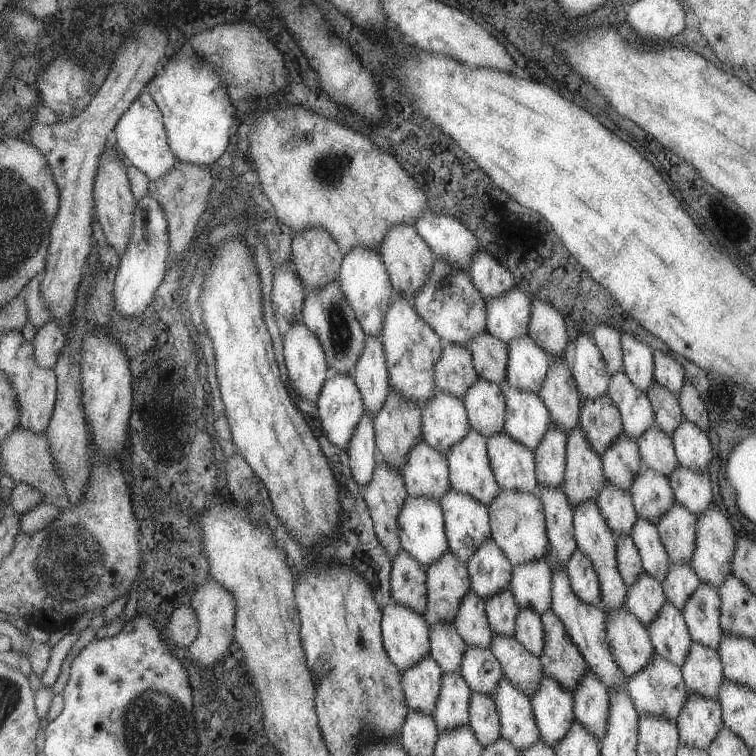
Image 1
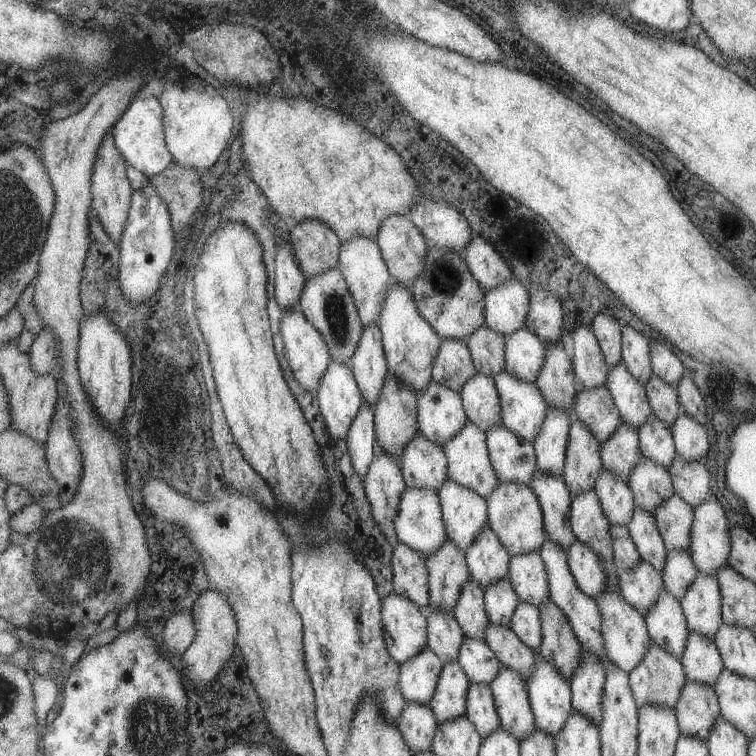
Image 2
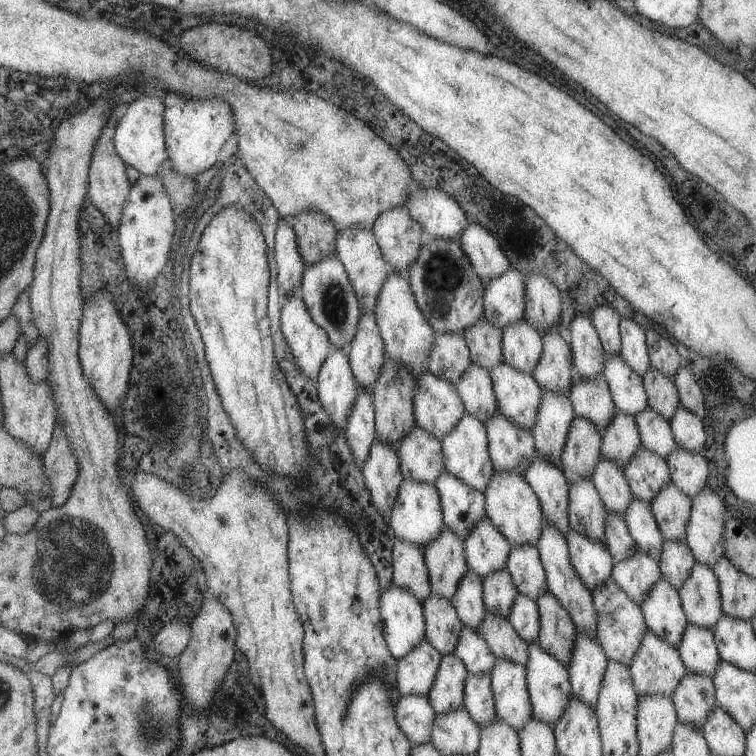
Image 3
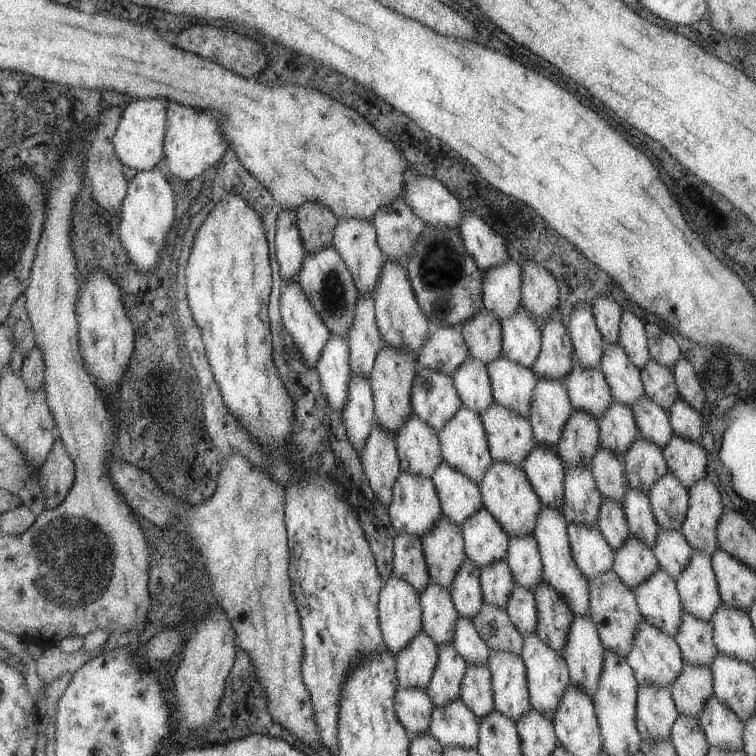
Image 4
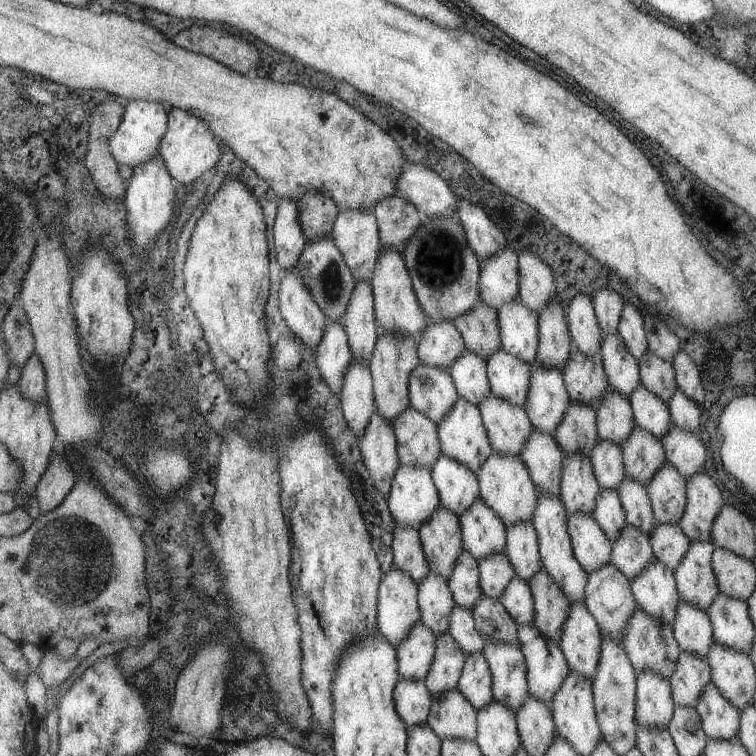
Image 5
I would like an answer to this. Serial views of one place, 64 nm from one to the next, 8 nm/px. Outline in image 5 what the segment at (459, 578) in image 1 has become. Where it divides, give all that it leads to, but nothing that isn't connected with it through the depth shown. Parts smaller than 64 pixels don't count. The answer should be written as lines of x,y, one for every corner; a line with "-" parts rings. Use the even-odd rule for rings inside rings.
439,504
427,522
419,526
418,534
428,570
448,580
462,550
458,517

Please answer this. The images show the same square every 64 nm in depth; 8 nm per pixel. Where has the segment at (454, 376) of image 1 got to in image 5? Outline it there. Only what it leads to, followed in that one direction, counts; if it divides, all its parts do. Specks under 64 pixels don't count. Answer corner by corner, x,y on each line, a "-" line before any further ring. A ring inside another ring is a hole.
443,319
443,322
428,321
416,341
418,362
447,370
451,362
455,362
466,350
462,337
449,319

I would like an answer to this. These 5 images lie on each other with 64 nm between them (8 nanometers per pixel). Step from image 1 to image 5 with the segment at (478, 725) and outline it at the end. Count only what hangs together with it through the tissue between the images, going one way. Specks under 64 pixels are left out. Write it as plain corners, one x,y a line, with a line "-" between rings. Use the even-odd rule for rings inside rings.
482,652
466,655
456,688
475,711
493,700
490,671

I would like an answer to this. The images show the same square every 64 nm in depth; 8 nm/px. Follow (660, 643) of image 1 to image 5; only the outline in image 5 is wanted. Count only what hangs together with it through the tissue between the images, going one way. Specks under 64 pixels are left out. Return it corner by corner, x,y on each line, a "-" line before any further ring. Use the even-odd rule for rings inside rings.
657,560
652,561
630,581
630,590
644,614
672,627
680,598
670,569

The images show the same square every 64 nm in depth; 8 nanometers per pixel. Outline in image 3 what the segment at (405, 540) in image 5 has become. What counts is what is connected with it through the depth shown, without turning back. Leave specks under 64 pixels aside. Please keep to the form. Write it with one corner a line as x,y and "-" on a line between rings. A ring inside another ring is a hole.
396,539
392,546
392,584
411,592
421,603
430,594
422,548

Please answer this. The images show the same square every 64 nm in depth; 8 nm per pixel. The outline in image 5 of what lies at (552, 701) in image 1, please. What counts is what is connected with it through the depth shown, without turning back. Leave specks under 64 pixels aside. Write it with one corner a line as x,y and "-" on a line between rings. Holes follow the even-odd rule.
533,624
516,626
519,650
526,667
528,696
550,705
555,690
569,674
558,644
545,638

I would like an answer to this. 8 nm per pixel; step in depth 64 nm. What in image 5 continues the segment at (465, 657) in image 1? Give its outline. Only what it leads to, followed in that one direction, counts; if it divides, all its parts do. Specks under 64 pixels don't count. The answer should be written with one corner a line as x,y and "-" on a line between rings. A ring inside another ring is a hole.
453,604
449,612
448,624
447,633
455,640
463,654
483,651
484,641
475,630
472,610
459,608
457,604

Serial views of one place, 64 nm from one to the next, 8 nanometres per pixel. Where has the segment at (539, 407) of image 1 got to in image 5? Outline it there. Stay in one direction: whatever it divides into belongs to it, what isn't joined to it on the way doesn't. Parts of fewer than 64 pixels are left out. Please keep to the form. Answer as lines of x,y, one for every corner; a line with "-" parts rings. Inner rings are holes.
497,348
484,359
490,394
524,407
529,390
529,365

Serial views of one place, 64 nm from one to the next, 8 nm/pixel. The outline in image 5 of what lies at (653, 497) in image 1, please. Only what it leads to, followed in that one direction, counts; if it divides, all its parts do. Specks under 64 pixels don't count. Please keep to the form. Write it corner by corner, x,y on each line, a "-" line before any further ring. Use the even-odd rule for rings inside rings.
633,426
631,434
621,442
625,475
646,488
649,478
665,464
666,459
659,438

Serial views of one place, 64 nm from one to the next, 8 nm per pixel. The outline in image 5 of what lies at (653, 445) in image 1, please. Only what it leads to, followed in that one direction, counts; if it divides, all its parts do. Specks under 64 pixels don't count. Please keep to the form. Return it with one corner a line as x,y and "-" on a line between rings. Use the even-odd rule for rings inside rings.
637,384
637,388
629,394
628,402
636,426
643,428
649,434
653,434
659,440
667,434
670,415
661,398
651,394
643,384

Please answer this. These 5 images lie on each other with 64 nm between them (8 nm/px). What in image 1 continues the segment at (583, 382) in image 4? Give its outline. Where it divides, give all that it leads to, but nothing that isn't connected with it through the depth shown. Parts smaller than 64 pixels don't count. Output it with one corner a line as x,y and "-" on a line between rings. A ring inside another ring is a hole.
608,394
595,400
580,400
577,424
583,430
585,440
599,457
622,432
619,412

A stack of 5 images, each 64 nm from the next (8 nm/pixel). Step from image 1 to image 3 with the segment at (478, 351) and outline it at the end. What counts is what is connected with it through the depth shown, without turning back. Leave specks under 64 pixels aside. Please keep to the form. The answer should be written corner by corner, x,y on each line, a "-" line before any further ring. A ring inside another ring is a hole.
483,316
458,334
467,346
472,364
489,371
489,368
502,362
502,330
489,324

